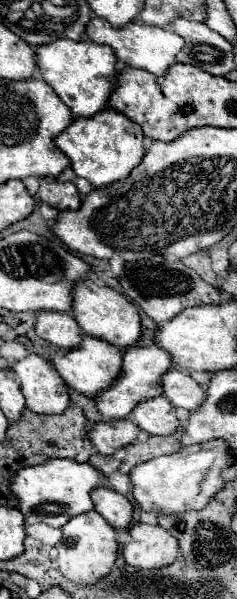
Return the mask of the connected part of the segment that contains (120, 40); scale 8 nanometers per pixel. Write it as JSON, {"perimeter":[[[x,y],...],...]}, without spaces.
{"perimeter":[[[93,16],[87,24],[85,34],[89,36],[89,40],[97,42],[97,44],[107,44],[113,48],[117,60],[123,66],[135,66],[153,74],[165,74],[165,70],[177,62],[177,52],[183,48],[183,40],[181,36],[177,36],[173,30],[165,30],[161,26],[149,26],[149,24],[141,24],[139,20],[133,20],[129,24],[125,24],[123,28],[113,28],[107,20]]]}

